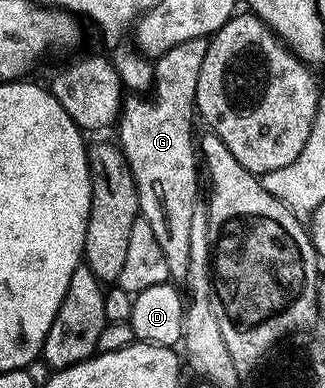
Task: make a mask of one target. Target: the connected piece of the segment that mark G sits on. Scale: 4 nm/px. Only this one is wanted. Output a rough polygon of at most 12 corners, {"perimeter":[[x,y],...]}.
{"perimeter":[[210,40],[153,61],[116,143],[141,219],[185,281],[200,203],[196,82]]}

